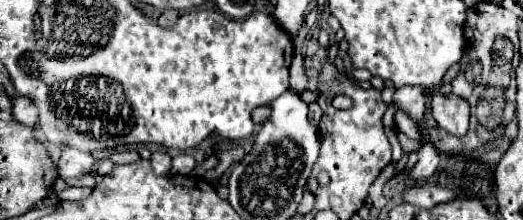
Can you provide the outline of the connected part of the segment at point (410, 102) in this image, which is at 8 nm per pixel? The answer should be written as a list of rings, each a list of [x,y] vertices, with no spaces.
[[[403,86],[403,88],[397,88],[395,102],[399,104],[399,110],[407,112],[409,118],[415,124],[421,124],[423,122],[427,96],[425,96],[425,90],[421,86]]]

